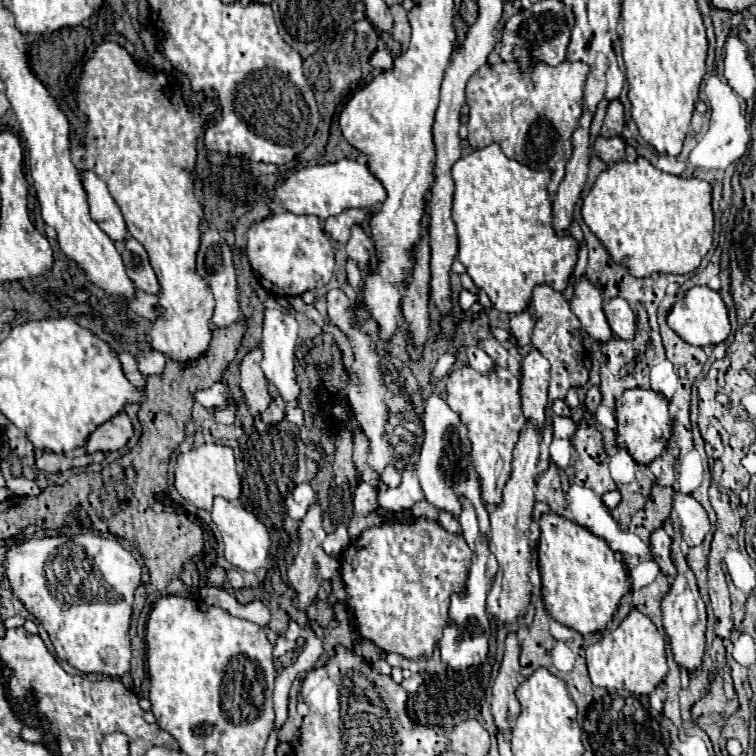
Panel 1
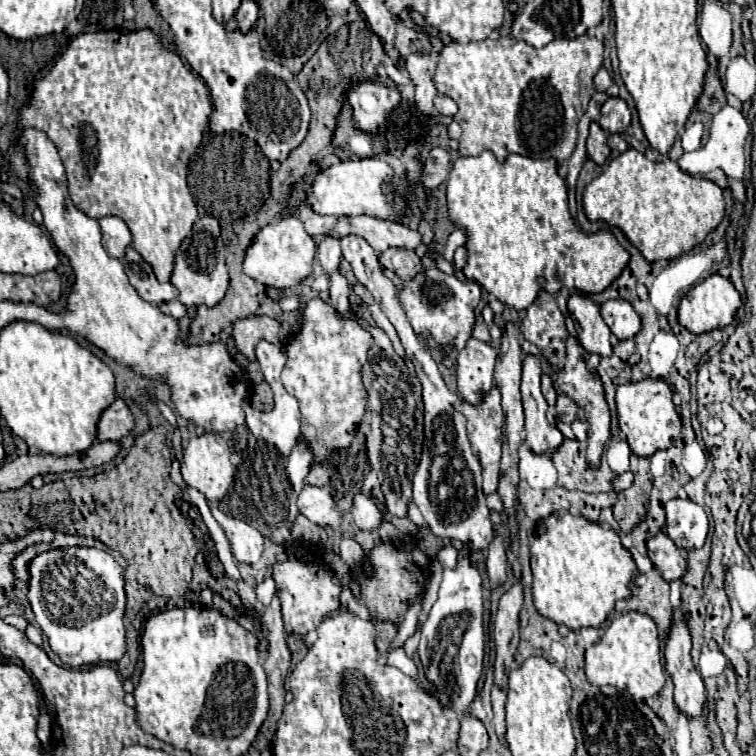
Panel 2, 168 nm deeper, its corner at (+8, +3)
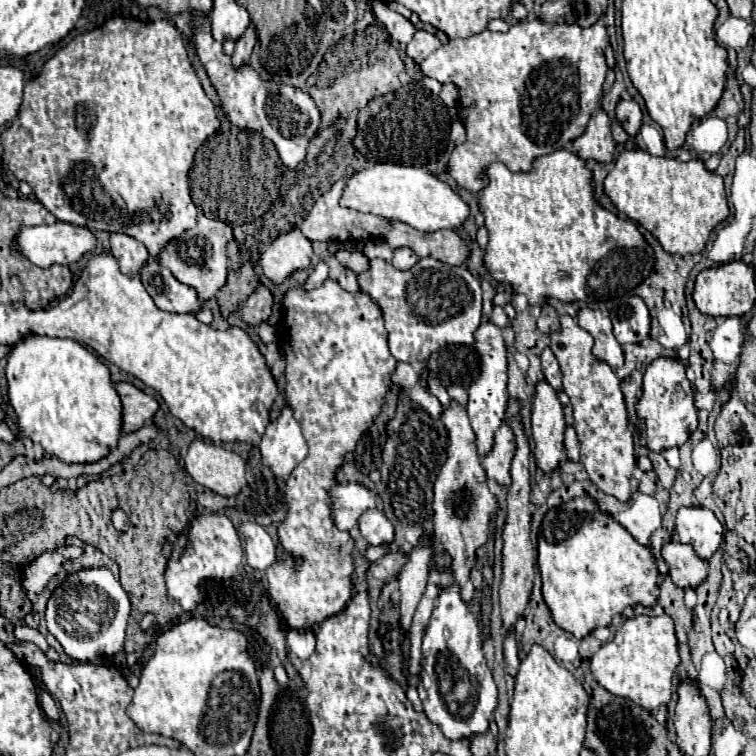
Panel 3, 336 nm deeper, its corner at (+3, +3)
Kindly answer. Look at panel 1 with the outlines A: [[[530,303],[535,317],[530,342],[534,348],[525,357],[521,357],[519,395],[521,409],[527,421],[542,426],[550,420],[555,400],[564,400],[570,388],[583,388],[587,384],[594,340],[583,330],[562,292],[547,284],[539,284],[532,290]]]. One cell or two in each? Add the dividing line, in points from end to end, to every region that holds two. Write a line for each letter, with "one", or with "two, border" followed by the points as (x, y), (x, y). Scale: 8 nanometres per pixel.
A: two, border (534, 348), (549, 363), (546, 407), (546, 412), (549, 415)

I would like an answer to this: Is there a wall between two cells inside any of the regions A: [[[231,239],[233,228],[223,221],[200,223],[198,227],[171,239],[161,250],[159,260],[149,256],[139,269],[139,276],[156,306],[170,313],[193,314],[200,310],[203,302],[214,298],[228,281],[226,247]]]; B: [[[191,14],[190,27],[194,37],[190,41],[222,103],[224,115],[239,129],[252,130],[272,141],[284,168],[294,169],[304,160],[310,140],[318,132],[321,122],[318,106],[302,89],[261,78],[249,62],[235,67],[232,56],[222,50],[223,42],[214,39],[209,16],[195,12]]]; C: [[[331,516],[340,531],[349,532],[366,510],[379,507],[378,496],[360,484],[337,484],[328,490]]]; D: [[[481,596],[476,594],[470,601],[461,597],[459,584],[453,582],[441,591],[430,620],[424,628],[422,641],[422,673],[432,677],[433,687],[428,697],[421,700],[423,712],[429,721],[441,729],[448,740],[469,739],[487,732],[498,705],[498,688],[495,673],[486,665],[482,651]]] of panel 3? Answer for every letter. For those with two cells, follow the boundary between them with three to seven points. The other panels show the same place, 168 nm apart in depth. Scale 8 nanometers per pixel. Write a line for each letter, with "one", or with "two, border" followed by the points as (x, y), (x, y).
A: two, border (158, 261), (178, 280), (191, 286), (195, 290), (196, 296), (202, 302)
B: one
C: one
D: one

